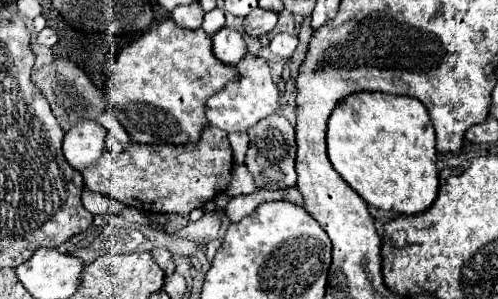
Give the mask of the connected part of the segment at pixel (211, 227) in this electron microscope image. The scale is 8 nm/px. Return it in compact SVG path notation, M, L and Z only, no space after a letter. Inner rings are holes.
M220 194L216 198L216 210L214 212L206 212L198 222L190 222L186 228L180 230L180 236L204 246L210 240L218 238L220 226L222 226L222 214L224 214L224 206L228 202L228 194Z

